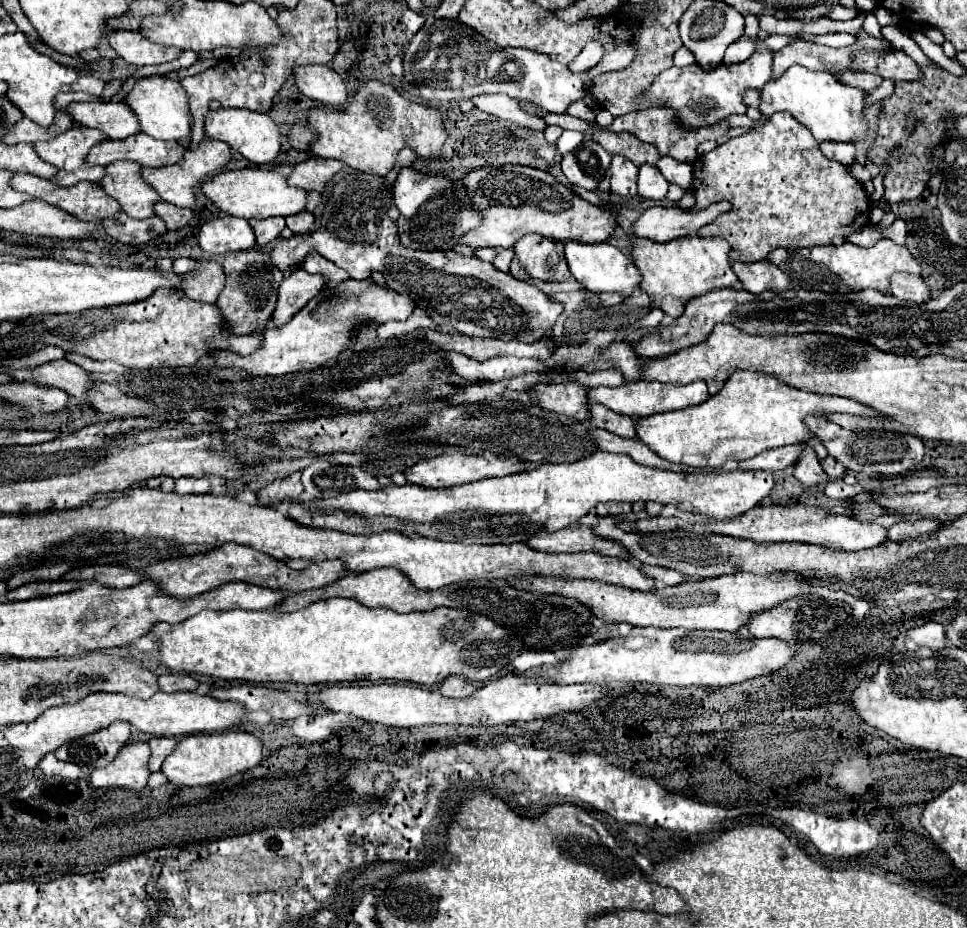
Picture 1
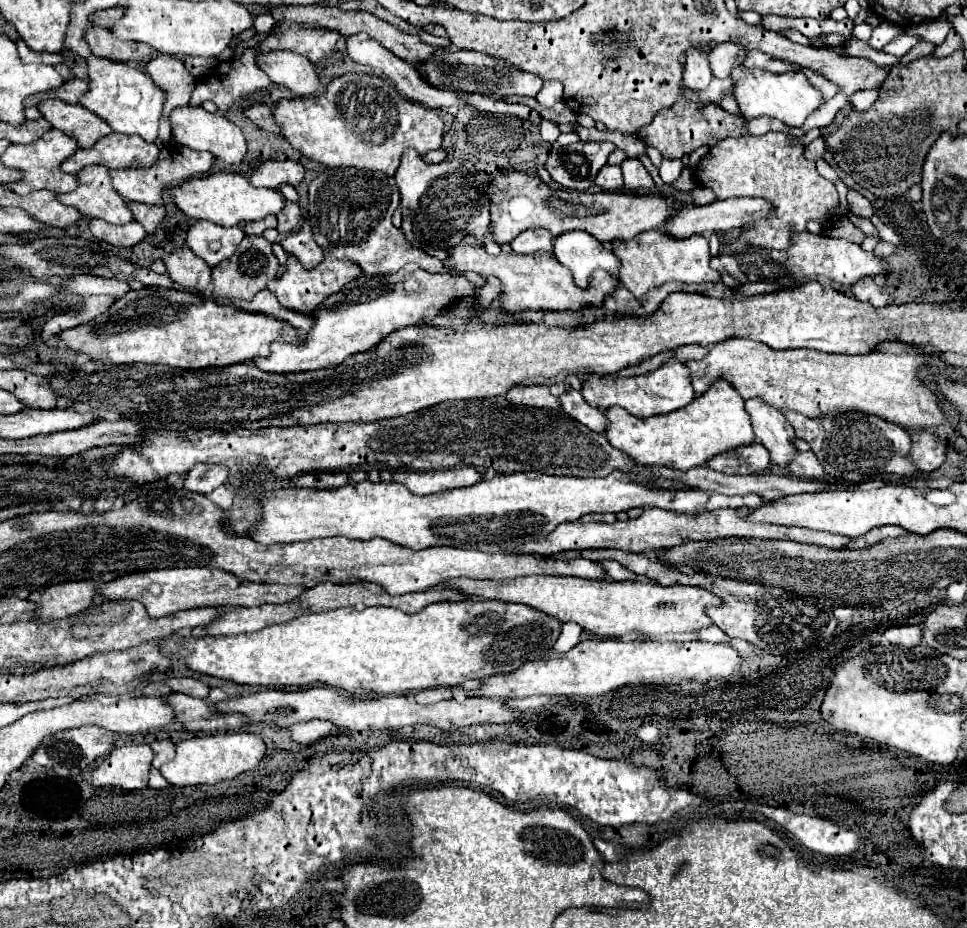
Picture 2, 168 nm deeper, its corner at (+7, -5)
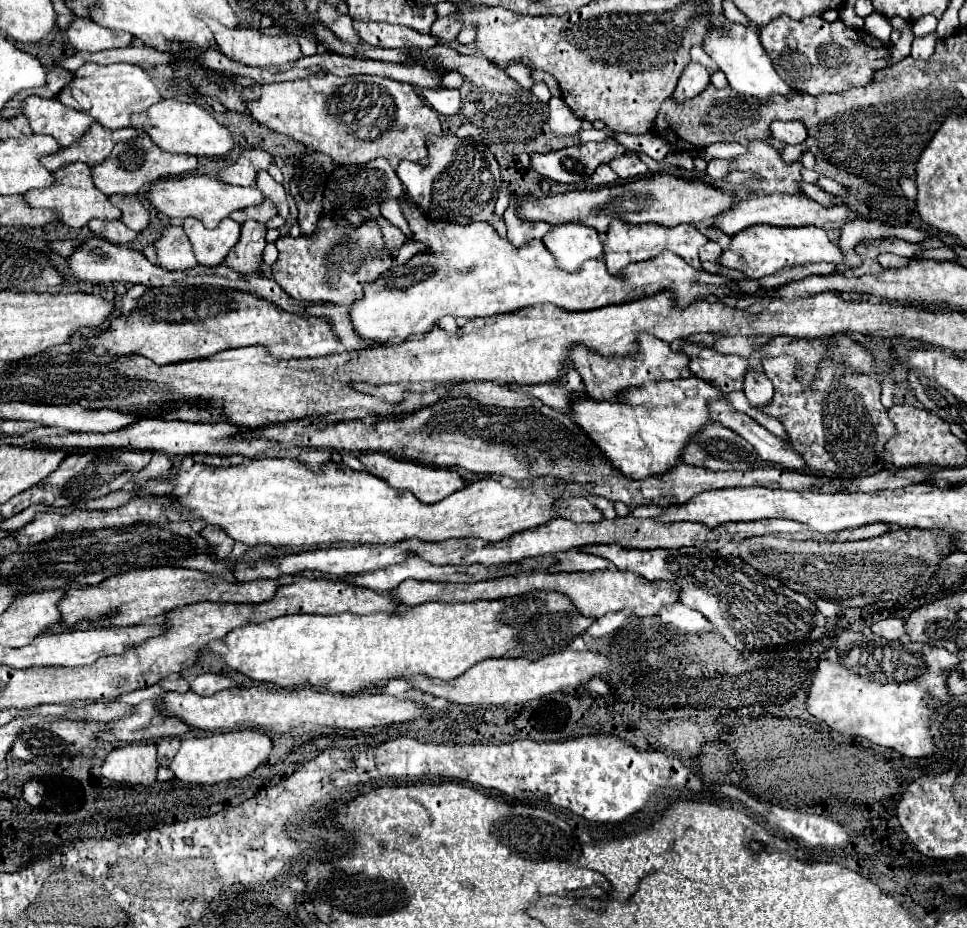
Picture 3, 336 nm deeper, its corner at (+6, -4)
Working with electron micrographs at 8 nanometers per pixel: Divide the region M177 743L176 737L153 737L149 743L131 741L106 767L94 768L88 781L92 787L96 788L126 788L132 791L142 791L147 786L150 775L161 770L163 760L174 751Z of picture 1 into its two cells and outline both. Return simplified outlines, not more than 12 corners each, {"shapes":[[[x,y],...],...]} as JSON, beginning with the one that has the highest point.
{"shapes":[[[176,737],[149,741],[150,773],[161,770],[163,760],[176,748]],[[131,741],[106,767],[96,788],[142,791],[152,775],[147,742]]]}

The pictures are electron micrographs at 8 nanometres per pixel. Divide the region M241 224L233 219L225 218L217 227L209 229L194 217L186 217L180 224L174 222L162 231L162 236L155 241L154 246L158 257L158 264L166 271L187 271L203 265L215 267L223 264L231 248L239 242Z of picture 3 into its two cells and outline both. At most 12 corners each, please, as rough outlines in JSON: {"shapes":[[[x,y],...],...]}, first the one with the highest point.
{"shapes":[[[194,217],[180,224],[197,262],[222,265],[241,237],[225,218],[213,229]],[[174,222],[154,243],[166,271],[199,265],[181,224]]]}

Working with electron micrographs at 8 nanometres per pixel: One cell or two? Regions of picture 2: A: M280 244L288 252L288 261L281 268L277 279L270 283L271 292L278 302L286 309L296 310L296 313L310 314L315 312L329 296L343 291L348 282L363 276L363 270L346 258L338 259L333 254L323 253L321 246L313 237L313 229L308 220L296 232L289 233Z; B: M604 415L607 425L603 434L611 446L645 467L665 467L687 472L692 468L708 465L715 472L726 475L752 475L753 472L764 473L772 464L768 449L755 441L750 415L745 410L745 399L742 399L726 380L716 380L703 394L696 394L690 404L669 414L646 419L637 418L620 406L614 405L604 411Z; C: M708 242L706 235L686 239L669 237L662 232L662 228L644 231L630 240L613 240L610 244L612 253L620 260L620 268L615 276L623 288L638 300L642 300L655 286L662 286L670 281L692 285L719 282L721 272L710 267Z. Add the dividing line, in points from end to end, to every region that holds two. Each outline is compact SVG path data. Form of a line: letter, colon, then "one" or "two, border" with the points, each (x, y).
A: two, border (323, 253), (320, 261), (310, 268), (306, 267), (292, 254), (290, 255)
B: two, border (754, 441), (737, 448), (732, 448), (726, 452), (717, 453), (707, 464)
C: one

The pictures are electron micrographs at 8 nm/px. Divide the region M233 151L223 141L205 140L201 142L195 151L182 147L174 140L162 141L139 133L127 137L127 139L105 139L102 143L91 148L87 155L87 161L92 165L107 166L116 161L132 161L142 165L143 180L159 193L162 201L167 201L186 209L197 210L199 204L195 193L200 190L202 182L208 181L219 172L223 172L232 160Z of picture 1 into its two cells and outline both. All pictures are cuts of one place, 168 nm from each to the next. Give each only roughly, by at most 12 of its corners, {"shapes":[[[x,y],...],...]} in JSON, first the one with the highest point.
{"shapes":[[[142,132],[105,139],[86,159],[107,166],[127,160],[144,168],[179,163],[187,150]],[[205,140],[175,165],[146,167],[143,180],[167,201],[197,210],[202,182],[233,151]]]}

